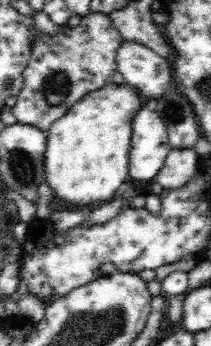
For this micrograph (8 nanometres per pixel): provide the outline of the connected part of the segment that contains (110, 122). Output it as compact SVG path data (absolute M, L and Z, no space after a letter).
M107 84L105 88L91 92L79 100L65 116L55 120L45 132L46 143L43 149L43 183L55 189L55 197L67 207L87 207L113 201L119 185L131 182L129 173L131 149L131 119L136 110L145 104L137 92L127 84Z

